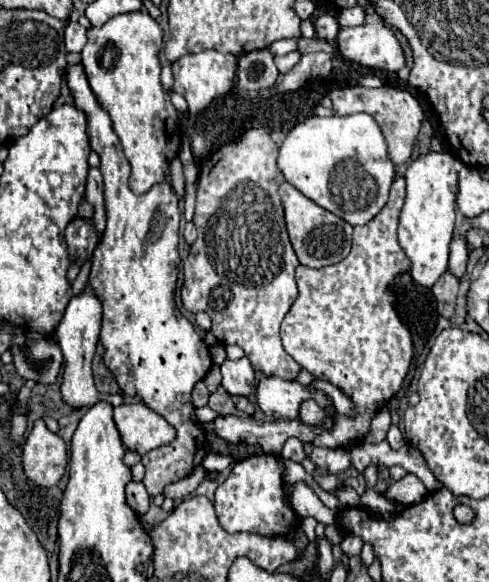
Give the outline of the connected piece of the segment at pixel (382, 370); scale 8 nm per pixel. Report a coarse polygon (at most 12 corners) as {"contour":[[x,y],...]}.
{"contour":[[404,179],[336,265],[298,265],[282,345],[336,385],[316,447],[348,449],[400,391],[412,333],[392,289]]}

